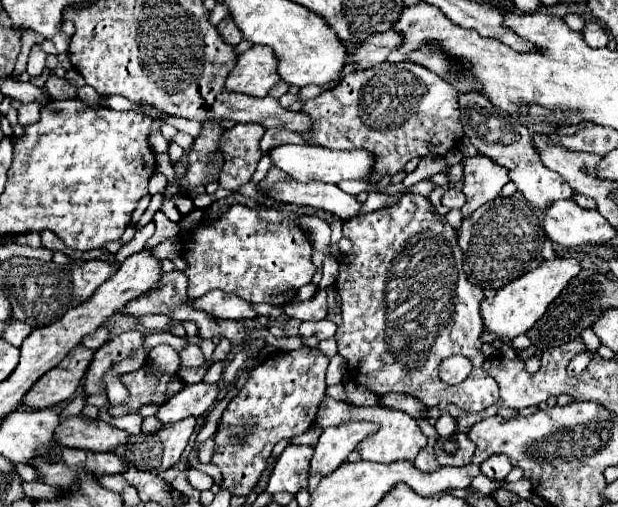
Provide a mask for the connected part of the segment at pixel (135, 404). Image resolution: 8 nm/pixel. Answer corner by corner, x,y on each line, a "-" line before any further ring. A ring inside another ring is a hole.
141,366
137,372
123,374
121,382
129,390
129,398
125,404
117,404
109,408
113,418
121,418
127,414
137,414
143,406
161,406
167,400
167,384
173,376
157,372
153,366

